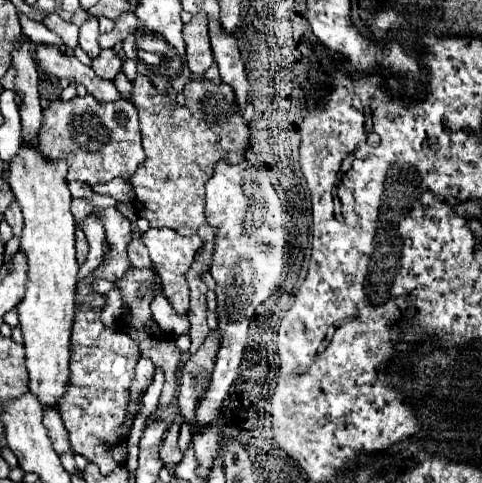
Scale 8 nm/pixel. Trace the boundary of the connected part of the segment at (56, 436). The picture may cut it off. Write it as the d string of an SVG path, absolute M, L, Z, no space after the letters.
M57 405L55 407L43 407L43 423L49 431L49 437L53 441L53 449L57 453L63 453L63 451L69 451L69 439L67 439L67 431L65 431L65 423L59 415L59 409Z

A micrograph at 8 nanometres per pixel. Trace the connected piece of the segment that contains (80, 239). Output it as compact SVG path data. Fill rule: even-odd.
M81 229L75 231L75 237L77 237L77 263L83 265L85 259L87 259L87 253L89 253L89 241L85 239L85 233Z

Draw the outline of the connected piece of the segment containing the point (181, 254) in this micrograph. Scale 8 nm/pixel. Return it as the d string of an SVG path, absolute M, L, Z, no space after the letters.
M149 229L147 233L141 235L143 243L147 245L149 249L149 257L151 257L151 263L153 267L157 269L157 273L161 275L161 285L163 285L163 295L173 303L173 307L179 311L179 313L187 313L189 311L189 287L187 287L187 279L185 279L185 273L189 269L189 265L193 263L193 257L195 253L199 251L201 247L201 237L193 235L193 237L183 237L183 235L177 235L177 231L173 229Z

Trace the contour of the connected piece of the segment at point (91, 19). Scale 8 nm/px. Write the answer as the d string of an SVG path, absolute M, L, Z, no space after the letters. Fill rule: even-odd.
M89 15L87 21L79 27L79 47L89 55L89 57L97 57L101 47L97 43L99 37L99 21L95 15Z

